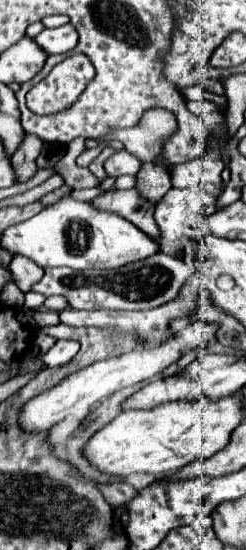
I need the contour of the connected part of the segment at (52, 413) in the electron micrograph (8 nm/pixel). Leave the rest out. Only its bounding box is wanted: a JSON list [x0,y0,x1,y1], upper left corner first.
[18,319,218,433]

